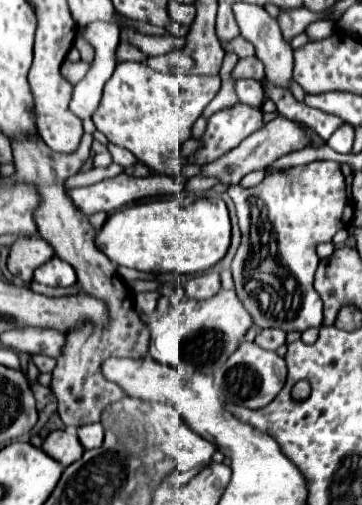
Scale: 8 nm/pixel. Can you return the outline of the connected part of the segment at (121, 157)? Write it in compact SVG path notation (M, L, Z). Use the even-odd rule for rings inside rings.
M112 143L108 145L108 149L110 149L110 153L112 153L112 159L118 163L118 165L122 165L122 167L130 167L130 165L136 165L138 163L138 159L128 151L128 149L124 149L124 147L114 147Z

